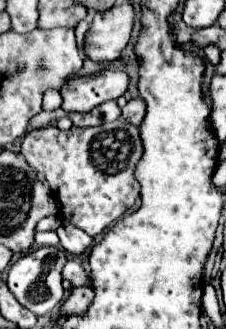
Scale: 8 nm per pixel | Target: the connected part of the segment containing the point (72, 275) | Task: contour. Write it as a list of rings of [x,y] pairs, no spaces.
[[[68,260],[66,262],[66,266],[62,270],[62,276],[66,280],[70,280],[74,286],[86,286],[88,284],[88,274],[80,266],[80,262],[76,262],[76,260]]]

